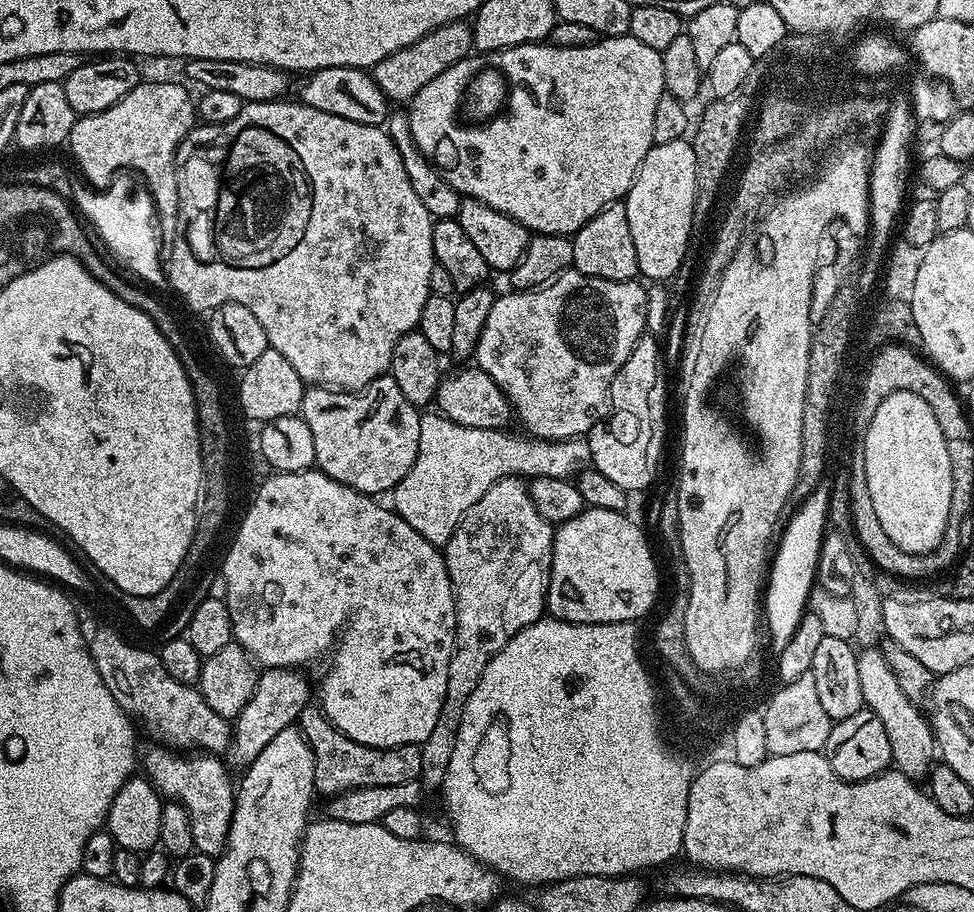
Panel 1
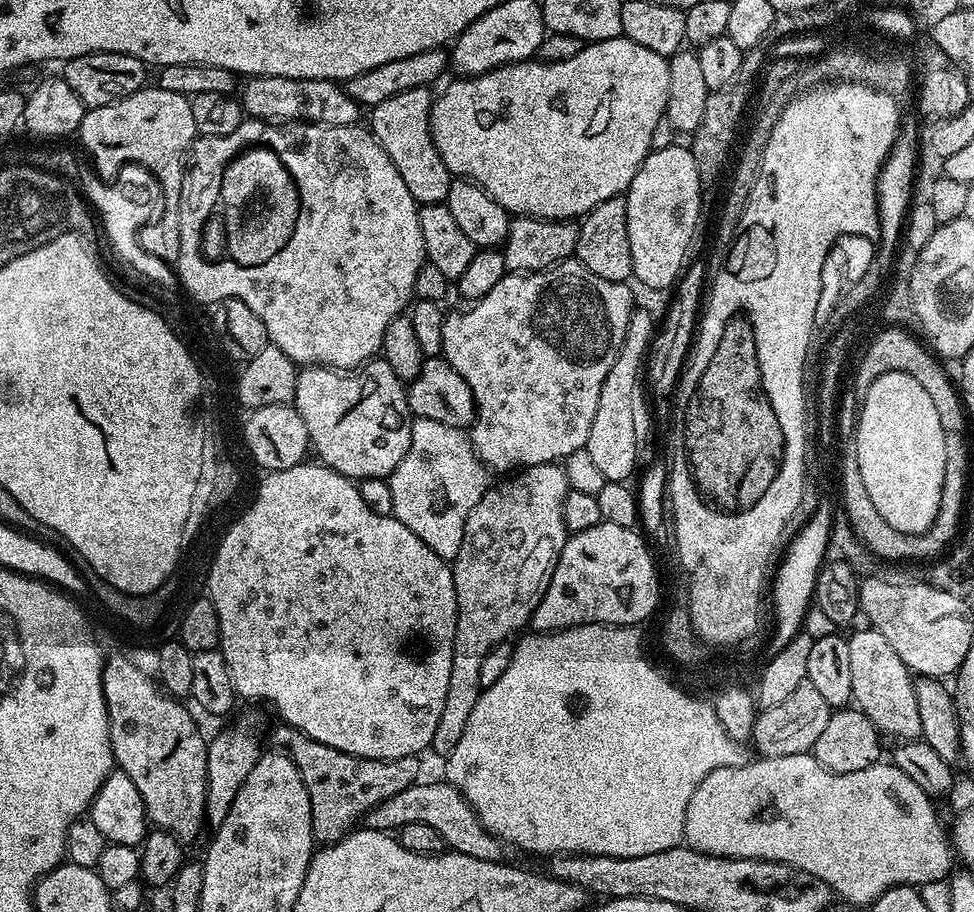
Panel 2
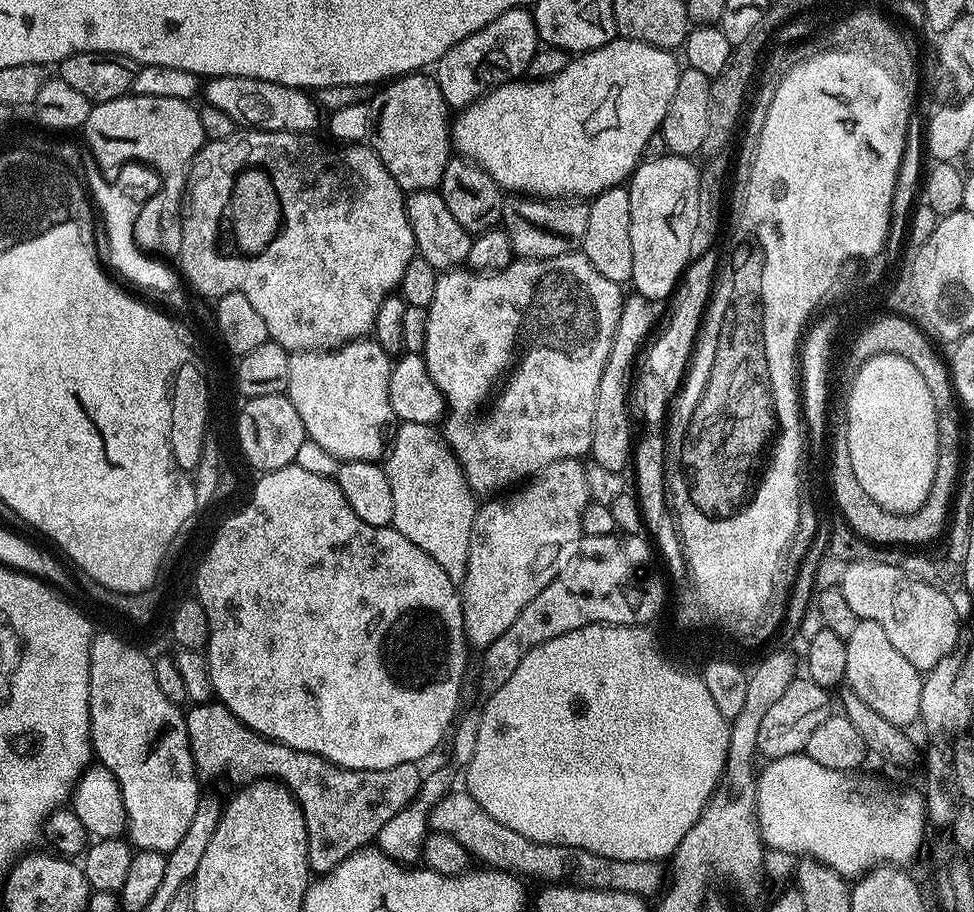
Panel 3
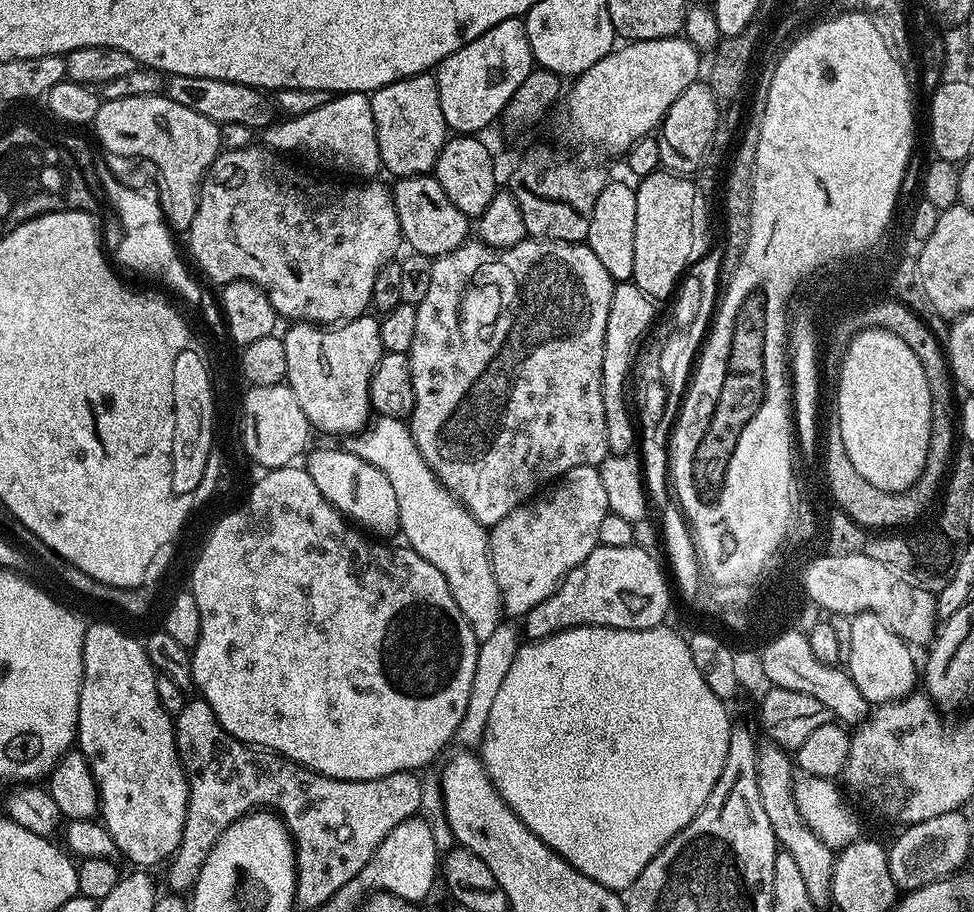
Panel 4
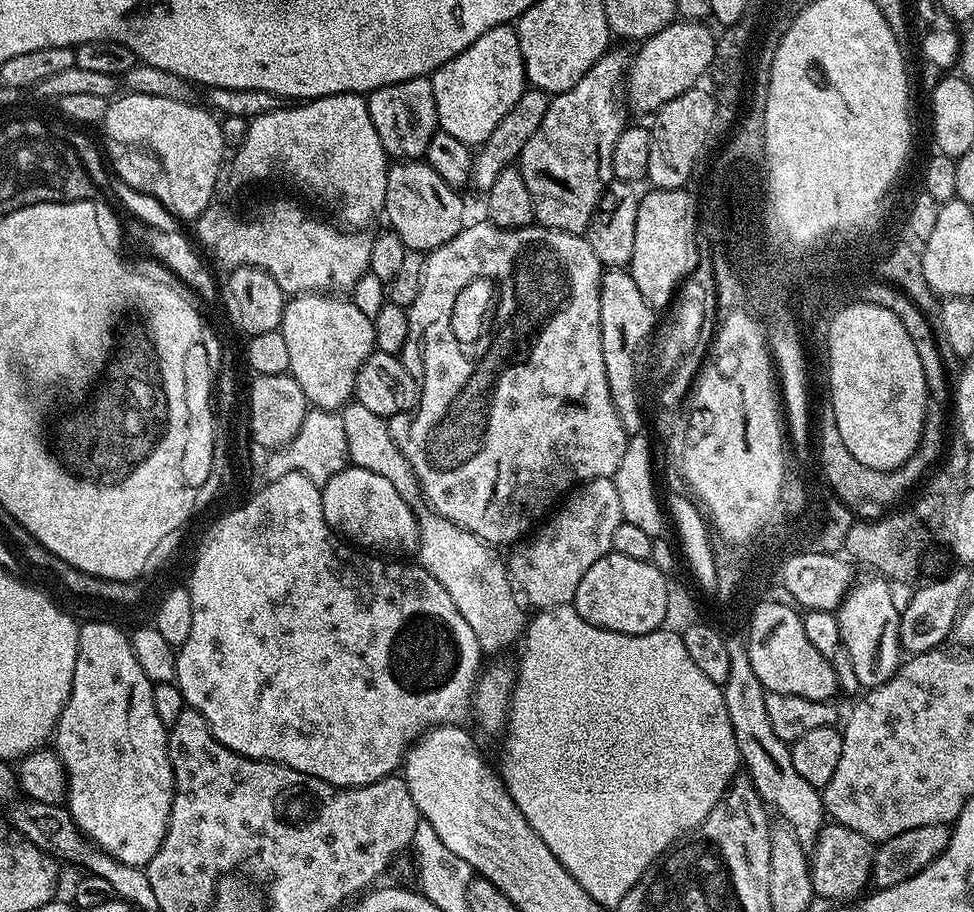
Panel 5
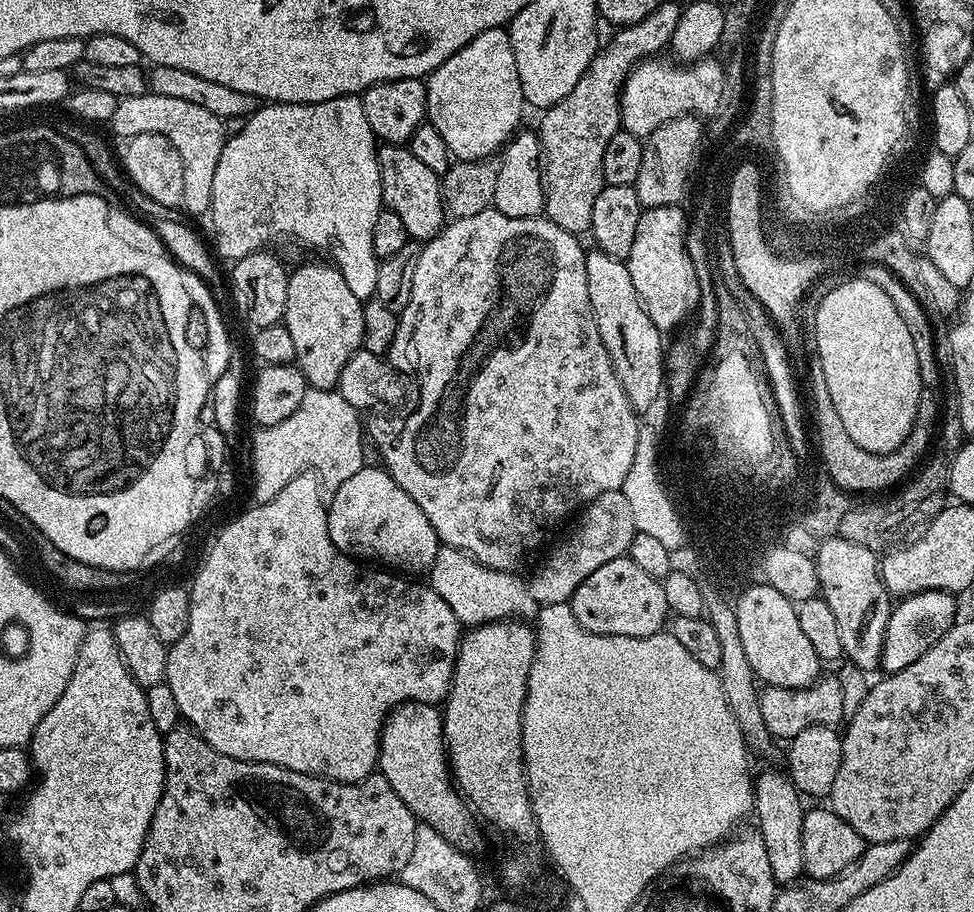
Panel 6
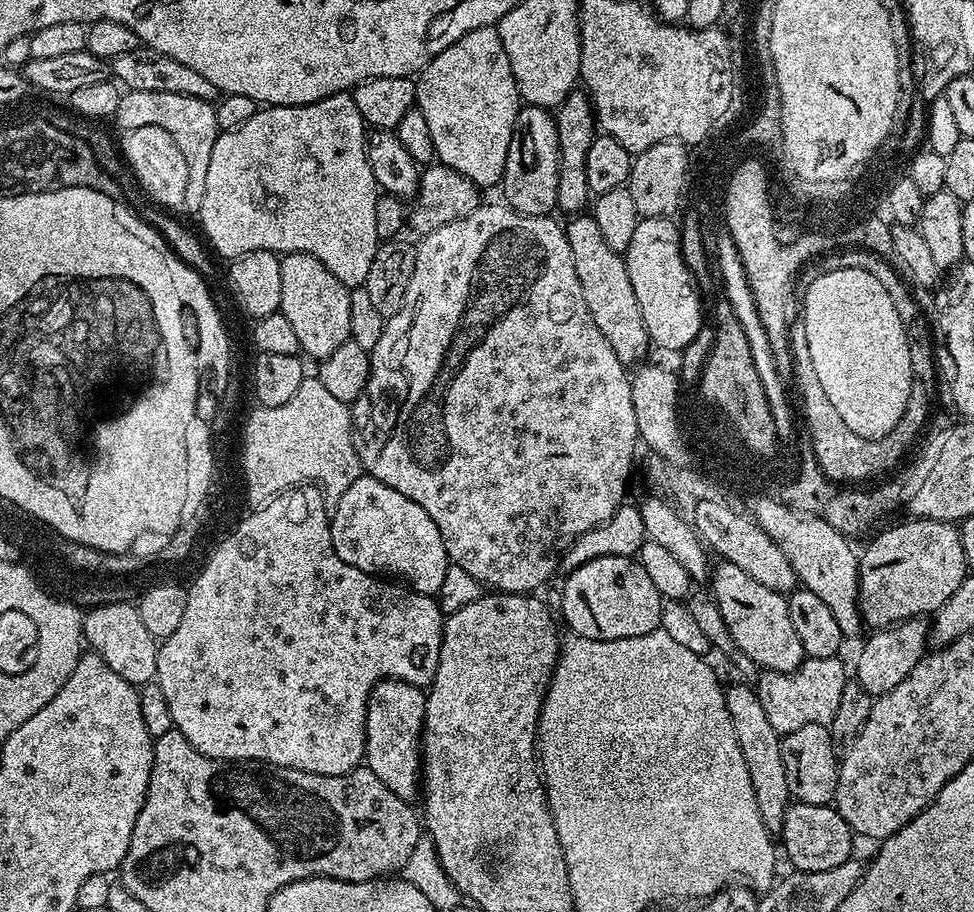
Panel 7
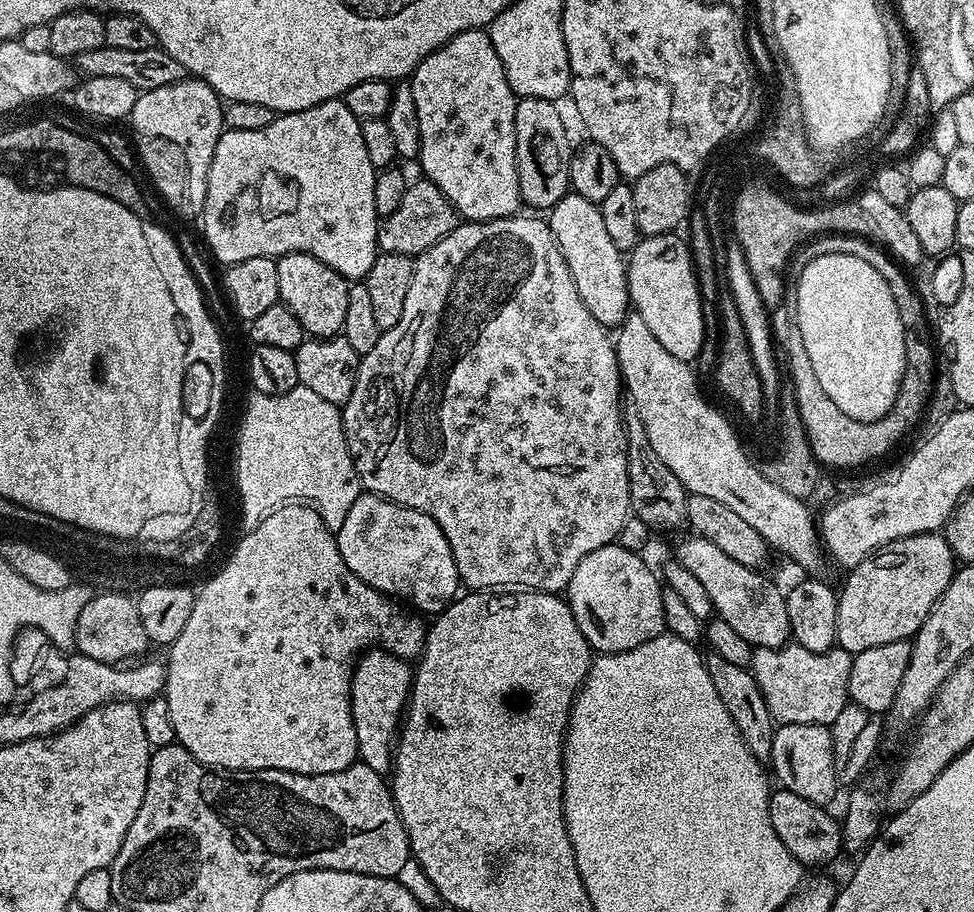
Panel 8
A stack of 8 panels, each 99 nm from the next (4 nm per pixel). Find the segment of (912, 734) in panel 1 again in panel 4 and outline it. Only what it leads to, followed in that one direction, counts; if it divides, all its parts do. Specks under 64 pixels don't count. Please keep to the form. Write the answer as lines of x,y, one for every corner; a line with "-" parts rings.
872,612
856,613
852,617
852,624
851,653
846,670
850,678
854,678
854,686
862,690
862,698
866,698
869,705
875,706
909,696
918,684
918,662
916,666
916,660
912,657
913,649

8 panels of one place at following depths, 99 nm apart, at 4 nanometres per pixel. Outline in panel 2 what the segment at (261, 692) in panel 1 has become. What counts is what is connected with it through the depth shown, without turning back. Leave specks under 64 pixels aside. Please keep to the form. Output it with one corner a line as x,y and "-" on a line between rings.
248,712
233,728
217,734
213,740
207,741
208,757
206,758
206,802
204,803
204,819
209,829
219,828
220,823
230,814
230,806
234,806
234,798
238,798
238,790
242,782
246,782
246,774
254,770
260,760
260,736
256,733
255,724
260,720
256,712

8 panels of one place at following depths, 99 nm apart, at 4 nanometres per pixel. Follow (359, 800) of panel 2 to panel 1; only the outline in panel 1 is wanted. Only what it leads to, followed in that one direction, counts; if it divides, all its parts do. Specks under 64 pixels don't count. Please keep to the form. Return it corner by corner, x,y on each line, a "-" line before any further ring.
312,702
302,710
298,727
314,754
316,792
324,795
324,798
334,797
339,792
348,792
351,788
394,786
397,782
420,780
422,754
419,744
393,748
362,746
362,742
354,742
346,738
346,734
339,732
324,716
324,711

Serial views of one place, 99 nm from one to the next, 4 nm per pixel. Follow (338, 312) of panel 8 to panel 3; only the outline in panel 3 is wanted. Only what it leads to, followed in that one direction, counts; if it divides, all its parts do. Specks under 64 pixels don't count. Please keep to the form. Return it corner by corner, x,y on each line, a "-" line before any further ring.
374,338
351,340
340,348
318,352
293,352
290,355
290,378
286,393
289,402
298,410
307,439
318,442
322,450
334,457
337,462
346,460
379,461
386,452
384,431
388,423
393,423
390,406
390,374
393,357

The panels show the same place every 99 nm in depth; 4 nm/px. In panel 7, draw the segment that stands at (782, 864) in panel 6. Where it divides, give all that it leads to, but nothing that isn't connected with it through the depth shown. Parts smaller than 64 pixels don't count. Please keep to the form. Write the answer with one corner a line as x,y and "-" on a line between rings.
738,682
742,684
732,684
727,685
724,688
724,697
726,698
726,706
730,710
730,722
734,722
734,734
738,734
738,746
742,746
742,758
746,758
746,770
750,770
750,782
754,786
754,798
758,801
758,812
762,814
762,820
764,822
764,829
767,832
773,834
780,834
784,831
784,819
786,818
786,814
788,813
788,806
790,801
793,799
792,791
790,790
790,782
786,782
786,766
782,766
782,746
781,735
779,732
774,730
774,725
770,723
769,718
766,714
766,709
762,706
762,702
758,698
758,694
756,693
755,687
751,683
748,682

